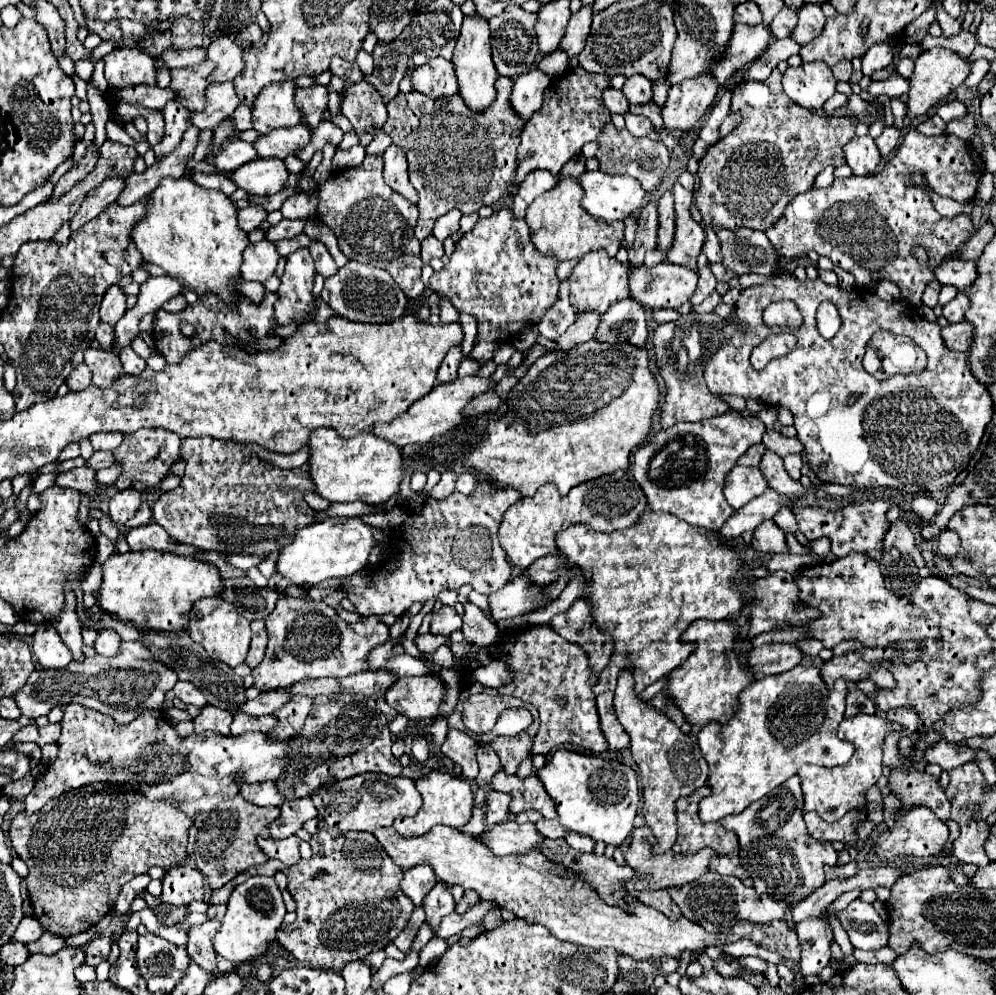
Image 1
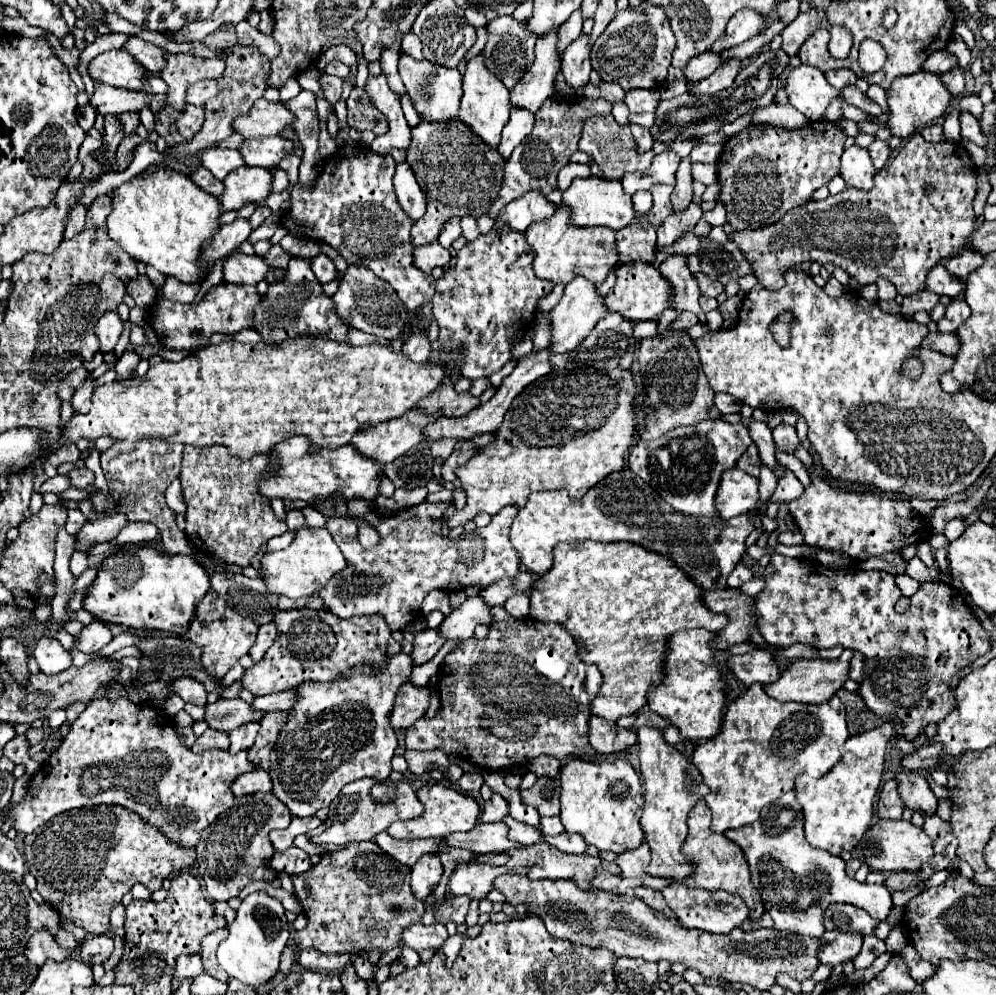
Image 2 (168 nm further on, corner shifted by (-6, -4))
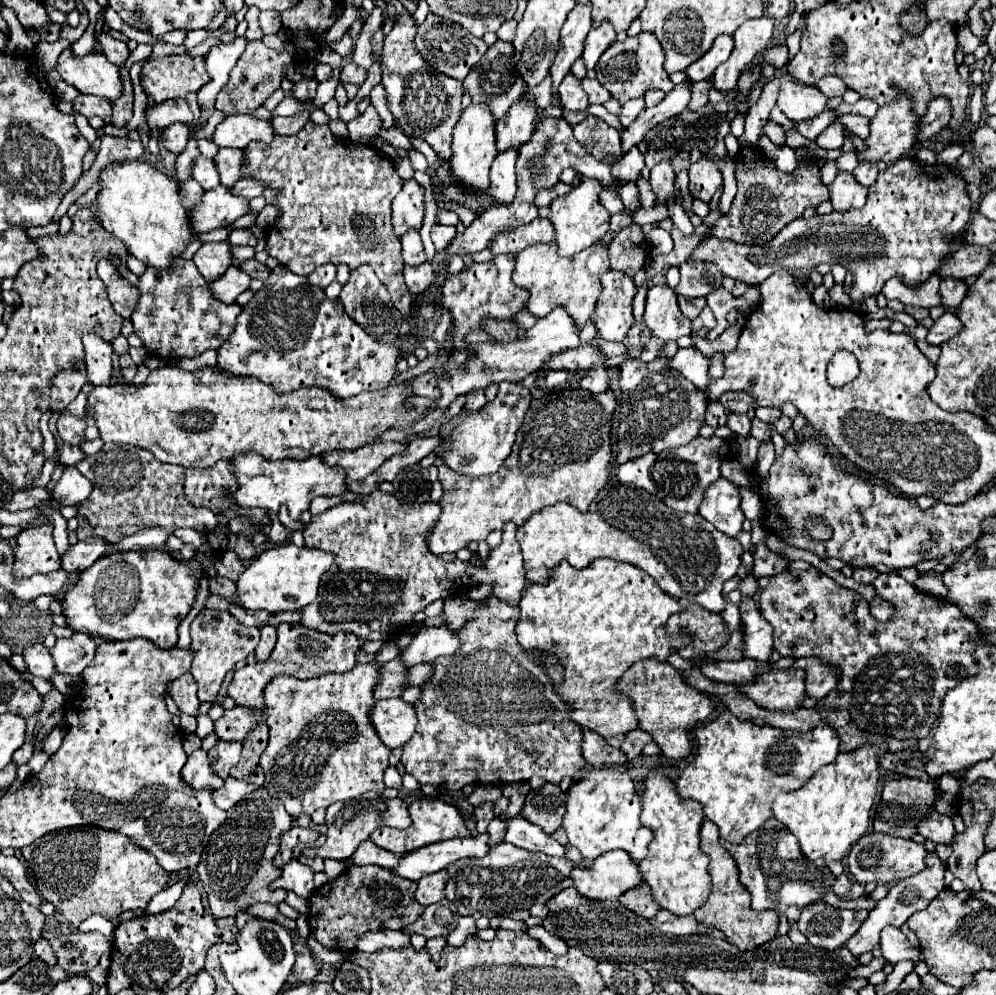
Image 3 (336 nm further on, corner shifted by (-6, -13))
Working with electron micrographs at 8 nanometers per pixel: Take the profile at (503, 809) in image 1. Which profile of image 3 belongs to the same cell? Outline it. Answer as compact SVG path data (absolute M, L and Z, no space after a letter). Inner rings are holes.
M483 803L481 807L475 807L473 815L475 815L475 819L477 819L477 831L479 831L479 833L485 833L485 831L487 831L487 825L491 823L491 819L495 819L493 803Z

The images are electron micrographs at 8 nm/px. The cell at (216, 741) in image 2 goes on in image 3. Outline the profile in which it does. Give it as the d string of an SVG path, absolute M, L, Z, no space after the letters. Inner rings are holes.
M205 749L193 751L181 773L183 773L183 779L195 789L203 789L203 787L219 789L219 785L223 785L223 779L211 769L211 761Z

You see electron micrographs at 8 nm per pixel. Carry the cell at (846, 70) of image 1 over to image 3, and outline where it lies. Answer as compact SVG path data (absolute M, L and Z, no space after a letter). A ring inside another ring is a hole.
M827 75L823 77L817 87L827 95L827 97L837 97L837 95L843 95L847 91L847 85L843 85L843 81L835 75Z

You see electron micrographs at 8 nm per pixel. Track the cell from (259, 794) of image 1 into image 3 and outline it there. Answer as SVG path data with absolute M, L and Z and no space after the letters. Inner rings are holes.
M225 779L225 785L217 791L213 791L213 797L215 797L215 803L221 807L221 809L231 809L233 805L237 805L243 797L247 797L247 793L253 793L257 787L255 785L249 785L247 781L239 781L239 779Z

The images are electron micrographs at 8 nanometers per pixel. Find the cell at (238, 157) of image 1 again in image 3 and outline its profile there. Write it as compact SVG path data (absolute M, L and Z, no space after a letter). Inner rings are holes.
M199 157L195 159L195 167L193 167L193 177L195 181L199 181L199 185L209 191L215 189L221 181L219 181L219 171L215 169L215 161L207 159L207 157Z

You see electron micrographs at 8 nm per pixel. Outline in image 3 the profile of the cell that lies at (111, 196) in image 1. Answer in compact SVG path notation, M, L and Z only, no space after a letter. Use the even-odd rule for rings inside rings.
M249 41L245 53L239 57L237 65L231 71L231 77L227 81L227 85L219 91L217 99L215 99L215 109L221 111L225 117L227 115L239 115L239 113L253 113L257 111L267 97L279 89L281 79L285 77L283 67L289 65L293 61L293 45L287 43L283 53L275 53L273 49L265 47L261 41Z

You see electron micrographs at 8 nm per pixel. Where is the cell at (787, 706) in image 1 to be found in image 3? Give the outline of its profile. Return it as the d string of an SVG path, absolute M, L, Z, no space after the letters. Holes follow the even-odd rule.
M725 711L715 721L699 727L695 737L695 759L677 779L677 789L681 797L699 801L705 817L719 827L719 837L735 845L771 817L771 805L781 791L803 787L815 771L835 761L839 753L839 735L825 719L817 727L799 733L741 721Z

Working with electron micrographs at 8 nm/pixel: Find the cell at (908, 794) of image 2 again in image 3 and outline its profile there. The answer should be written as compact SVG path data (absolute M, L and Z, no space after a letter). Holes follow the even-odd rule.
M935 807L927 809L925 821L919 821L917 831L935 843L951 843L955 837L955 827L953 827L951 819L947 815L941 815L939 811L935 811Z

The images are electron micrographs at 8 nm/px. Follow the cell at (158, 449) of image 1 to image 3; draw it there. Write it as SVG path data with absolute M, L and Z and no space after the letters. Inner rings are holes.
M105 443L97 455L89 455L77 463L77 469L93 483L91 495L77 505L79 539L97 535L119 545L121 539L151 527L161 527L167 533L173 533L179 527L208 533L217 526L210 509L196 508L187 503L183 495L183 467L161 463L147 449Z

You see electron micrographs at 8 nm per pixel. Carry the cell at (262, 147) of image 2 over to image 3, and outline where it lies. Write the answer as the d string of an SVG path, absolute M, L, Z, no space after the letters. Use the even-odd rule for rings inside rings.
M219 149L215 163L221 173L221 183L225 187L233 187L243 175L243 149Z

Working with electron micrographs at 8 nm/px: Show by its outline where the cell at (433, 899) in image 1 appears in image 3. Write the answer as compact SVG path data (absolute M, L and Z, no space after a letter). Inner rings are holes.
M503 841L491 847L489 857L485 859L463 859L451 863L447 867L449 881L445 893L461 915L471 915L475 919L495 917L499 913L529 909L533 903L545 903L561 889L571 887L571 869L573 861L569 859L549 857L545 853L531 853Z

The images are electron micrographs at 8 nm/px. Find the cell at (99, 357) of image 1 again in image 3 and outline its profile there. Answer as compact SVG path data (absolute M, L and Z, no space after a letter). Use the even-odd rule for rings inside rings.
M67 409L59 413L57 419L57 431L61 435L61 439L71 445L71 447L81 447L81 443L85 441L85 419L79 419L77 415L71 415Z

